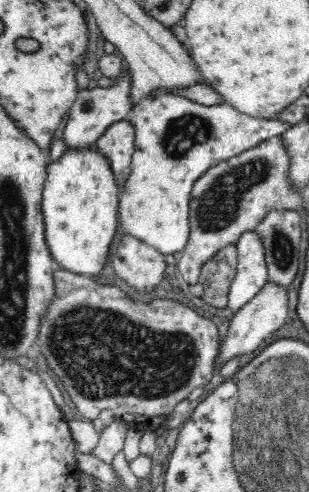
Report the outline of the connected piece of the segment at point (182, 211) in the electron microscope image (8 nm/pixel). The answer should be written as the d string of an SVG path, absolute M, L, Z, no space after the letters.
M168 92L143 97L134 105L129 119L135 127L135 150L130 175L119 191L118 218L126 234L133 235L164 255L182 251L187 244L190 233L190 193L200 175L218 161L238 156L259 145L260 141L284 133L290 126L276 119L252 117L236 109L228 101L208 107Z

